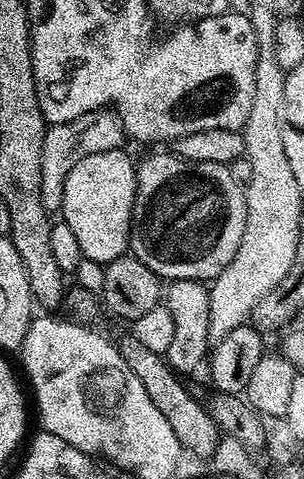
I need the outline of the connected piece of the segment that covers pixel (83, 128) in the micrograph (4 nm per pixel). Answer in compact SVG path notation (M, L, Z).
M102 109L83 113L83 117L75 117L75 121L54 123L43 137L43 169L41 170L41 192L43 205L50 213L60 212L63 201L63 185L67 173L83 161L83 157L91 157L91 153L107 153L118 150L121 142L126 142L127 136L121 120L112 110Z

